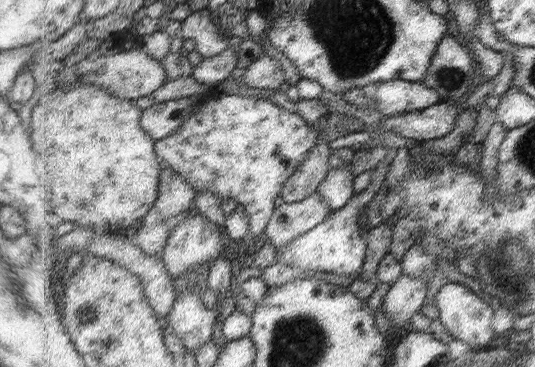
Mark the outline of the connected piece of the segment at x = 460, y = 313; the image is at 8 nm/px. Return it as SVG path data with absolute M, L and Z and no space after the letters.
M446 282L436 297L436 305L440 310L440 318L445 325L450 336L454 339L461 339L467 343L472 350L484 350L495 337L495 327L493 327L493 309L483 303L483 297L461 285L461 283Z

